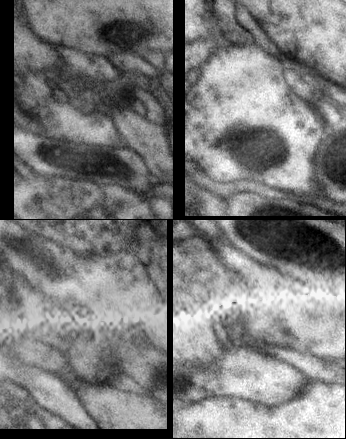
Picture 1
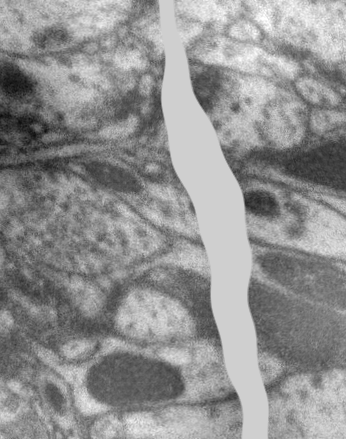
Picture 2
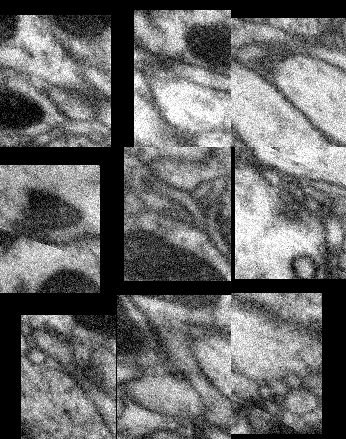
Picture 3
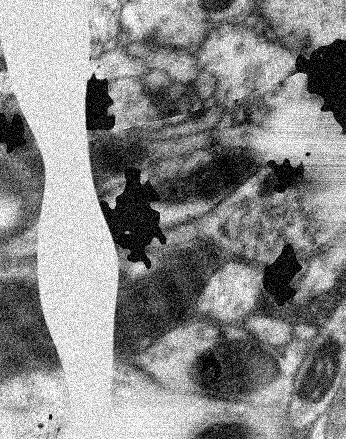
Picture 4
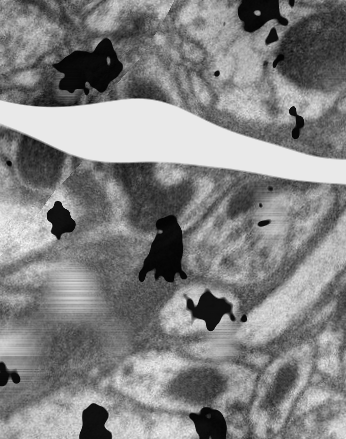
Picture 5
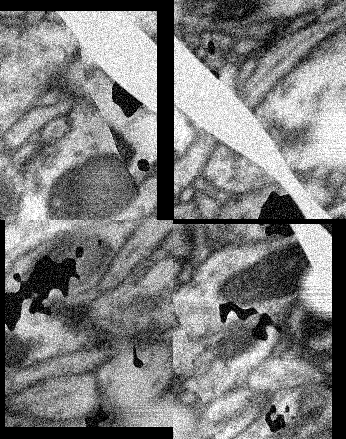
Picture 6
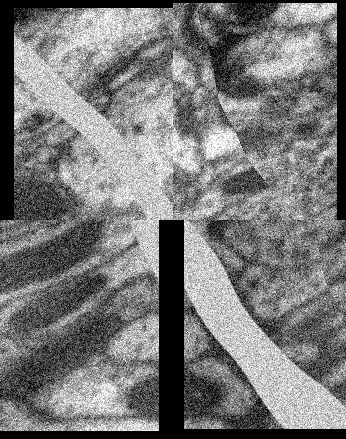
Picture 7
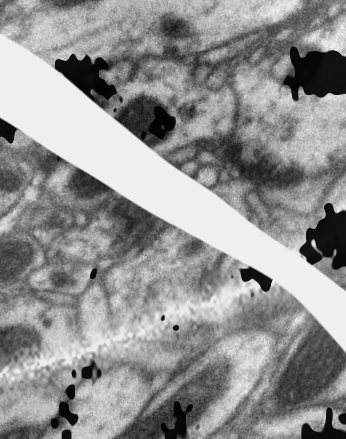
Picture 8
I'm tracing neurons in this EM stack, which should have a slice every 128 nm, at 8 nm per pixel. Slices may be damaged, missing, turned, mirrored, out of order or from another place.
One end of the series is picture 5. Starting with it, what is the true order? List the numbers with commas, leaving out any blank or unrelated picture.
5, 4, 2, 7, 1, 6, 3, 8

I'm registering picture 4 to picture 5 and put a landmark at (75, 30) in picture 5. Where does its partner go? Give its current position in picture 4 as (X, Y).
(102, 23)

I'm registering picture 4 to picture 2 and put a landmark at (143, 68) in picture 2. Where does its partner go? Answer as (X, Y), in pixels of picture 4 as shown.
(221, 67)

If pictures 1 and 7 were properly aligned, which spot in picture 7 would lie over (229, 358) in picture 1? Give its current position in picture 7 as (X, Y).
(87, 379)

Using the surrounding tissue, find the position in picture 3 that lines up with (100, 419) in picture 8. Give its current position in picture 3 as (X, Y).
(342, 121)

